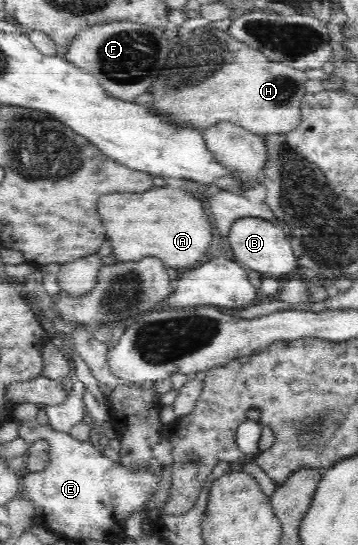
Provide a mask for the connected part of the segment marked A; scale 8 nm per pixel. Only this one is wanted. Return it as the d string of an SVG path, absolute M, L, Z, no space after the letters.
M166 184L141 193L102 195L97 204L96 219L111 244L111 260L136 261L145 256L162 258L172 268L200 264L207 259L212 244L212 224L204 204L190 191L173 189Z

